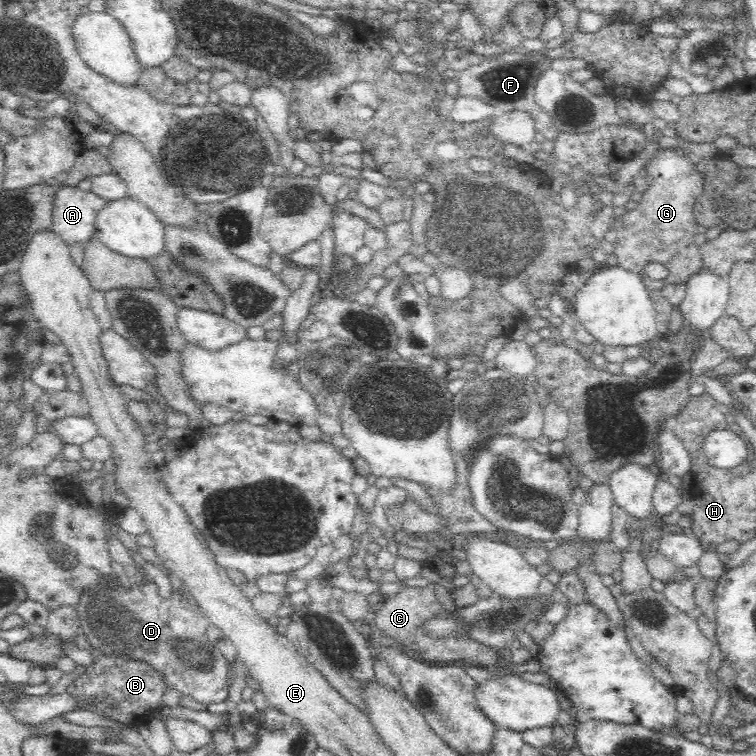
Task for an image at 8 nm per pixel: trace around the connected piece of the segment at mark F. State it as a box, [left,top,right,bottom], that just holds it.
[453,52,560,142]

